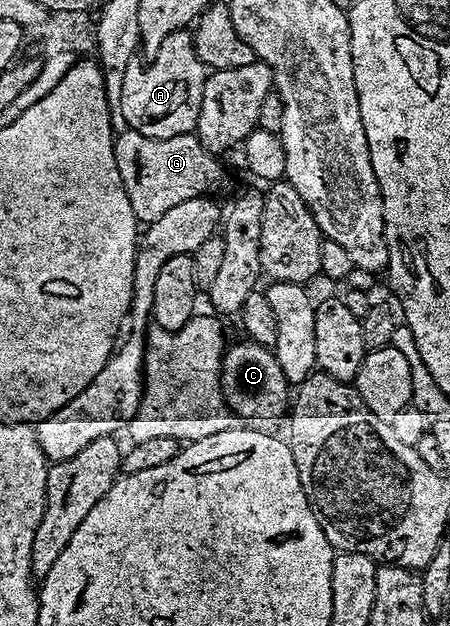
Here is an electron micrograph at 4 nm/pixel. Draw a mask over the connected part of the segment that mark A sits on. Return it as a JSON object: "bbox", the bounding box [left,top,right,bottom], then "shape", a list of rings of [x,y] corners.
{"bbox":[121,30,205,139],"shape":[[[190,30],[174,31],[150,56],[151,64],[146,67],[139,57],[128,63],[125,81],[121,87],[121,111],[128,128],[141,133],[150,139],[168,139],[178,135],[191,135],[201,113],[201,97],[203,96],[203,80],[205,68],[195,52],[195,40]]]}

